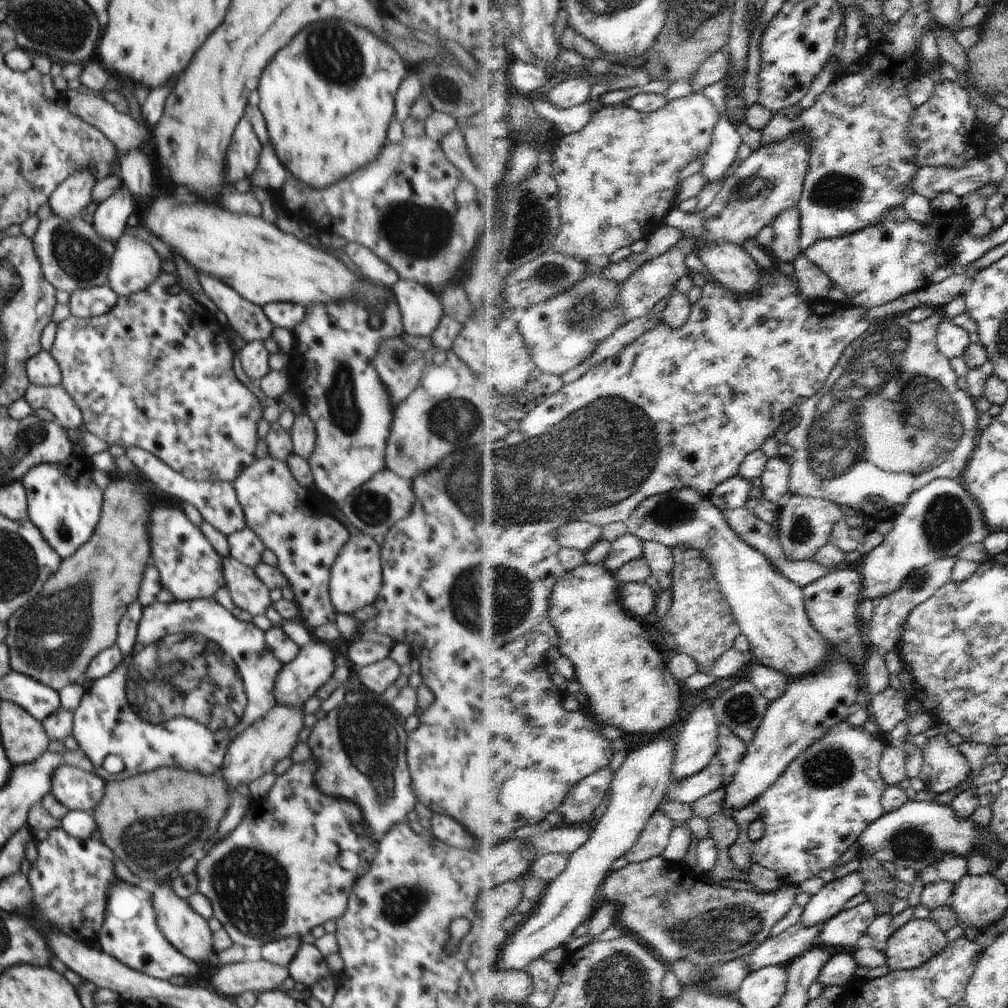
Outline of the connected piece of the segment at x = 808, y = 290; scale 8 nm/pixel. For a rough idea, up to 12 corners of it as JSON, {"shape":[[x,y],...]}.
{"shape":[[810,258],[795,261],[795,277],[812,301],[828,299],[835,287]]}

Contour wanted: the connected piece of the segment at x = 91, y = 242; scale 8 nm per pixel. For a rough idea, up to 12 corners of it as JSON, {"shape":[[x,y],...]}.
{"shape":[[83,216],[42,220],[43,276],[69,294],[109,285],[115,245]]}

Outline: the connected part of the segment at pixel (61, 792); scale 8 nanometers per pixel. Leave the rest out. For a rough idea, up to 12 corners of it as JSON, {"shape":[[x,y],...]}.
{"shape":[[63,765],[51,794],[68,811],[93,812],[105,784],[94,772]]}

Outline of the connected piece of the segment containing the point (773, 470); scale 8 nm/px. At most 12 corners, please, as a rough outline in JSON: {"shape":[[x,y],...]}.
{"shape":[[772,458],[760,482],[780,504],[790,493],[793,466]]}

